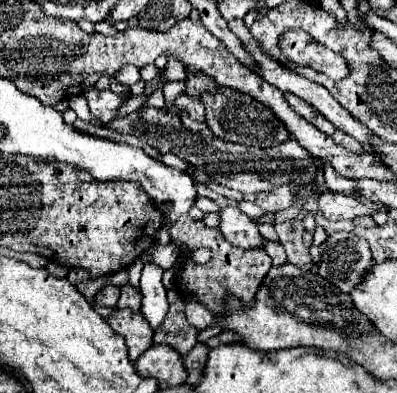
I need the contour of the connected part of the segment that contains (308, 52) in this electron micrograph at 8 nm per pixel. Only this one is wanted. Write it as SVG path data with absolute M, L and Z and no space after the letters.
M290 29L286 31L286 35L280 37L280 41L282 55L286 55L292 63L312 67L314 71L322 71L334 81L346 77L346 61L332 49L324 47L322 43L316 43L310 35L306 35L306 31Z

